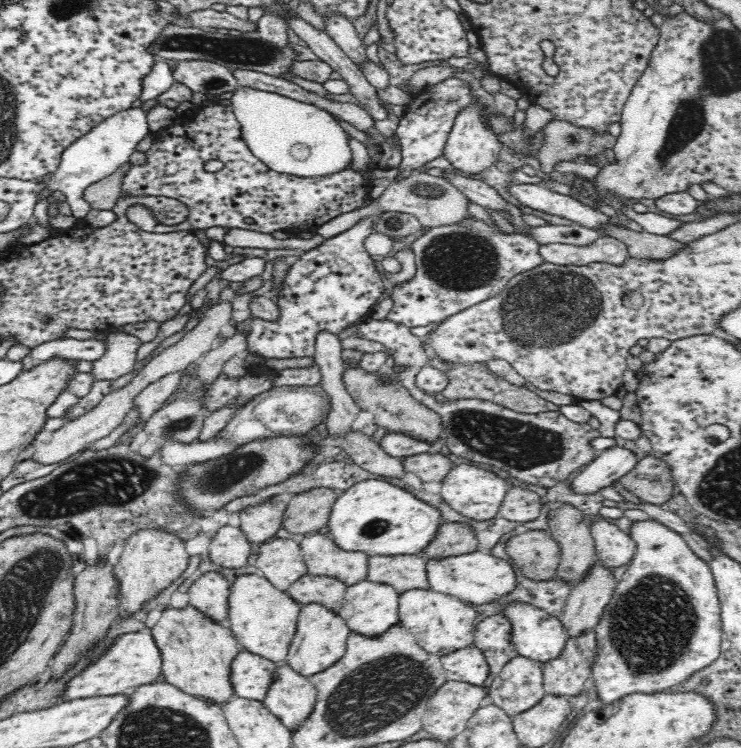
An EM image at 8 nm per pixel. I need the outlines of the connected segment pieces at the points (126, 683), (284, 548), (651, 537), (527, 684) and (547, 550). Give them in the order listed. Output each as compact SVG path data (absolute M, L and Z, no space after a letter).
M140 631L120 634L96 662L84 666L80 674L66 680L66 690L62 694L64 701L70 699L88 698L95 696L112 696L115 694L128 694L138 686L152 684L158 680L162 670L162 657L156 645L155 638L150 631Z
M276 537L260 543L256 566L260 575L282 591L309 574L297 538Z
M656 519L644 521L634 521L631 524L629 535L637 544L635 558L631 560L626 573L622 576L622 580L616 584L616 588L612 594L612 601L604 606L602 618L598 620L594 631L596 633L596 658L592 662L592 677L595 682L595 689L598 698L606 704L619 701L620 698L627 697L628 694L654 694L654 692L664 692L671 690L686 682L692 674L696 674L698 670L710 666L718 656L720 656L720 642L724 638L722 632L722 621L720 618L720 599L716 592L716 583L711 572L709 563L700 559L691 549L690 546L682 539L680 533L671 530Z
M518 655L506 662L484 689L493 704L512 717L522 714L544 698L543 684L541 662Z
M529 529L516 534L508 539L505 549L524 577L546 581L557 576L561 550L550 531Z

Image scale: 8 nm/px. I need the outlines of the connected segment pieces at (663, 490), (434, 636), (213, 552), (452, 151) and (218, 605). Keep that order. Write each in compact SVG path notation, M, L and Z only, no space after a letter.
M650 453L639 460L619 482L630 494L648 504L662 505L672 498L674 482L670 467Z
M431 588L406 590L399 594L398 600L400 624L414 635L417 643L426 652L441 657L474 645L476 612L469 603Z
M222 526L211 538L209 558L215 567L242 568L250 558L251 543L240 526Z
M478 102L466 106L464 110L458 112L458 116L454 118L454 126L452 126L448 140L443 150L446 160L462 172L468 174L483 174L487 168L496 164L500 158L500 150L502 144L497 136L487 127L487 118L483 108Z
M218 570L204 575L196 574L195 579L187 592L189 605L214 622L225 624L228 618L230 582Z

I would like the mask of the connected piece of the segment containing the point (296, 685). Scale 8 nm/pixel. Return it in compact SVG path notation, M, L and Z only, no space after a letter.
M280 662L276 678L263 703L294 732L310 718L316 704L316 687L302 674L298 674L286 662Z

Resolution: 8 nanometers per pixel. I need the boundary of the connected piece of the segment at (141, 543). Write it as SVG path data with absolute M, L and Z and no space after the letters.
M156 528L136 530L125 542L118 563L113 566L124 616L136 614L144 602L154 600L162 590L166 590L186 570L189 558L185 541L175 534Z

